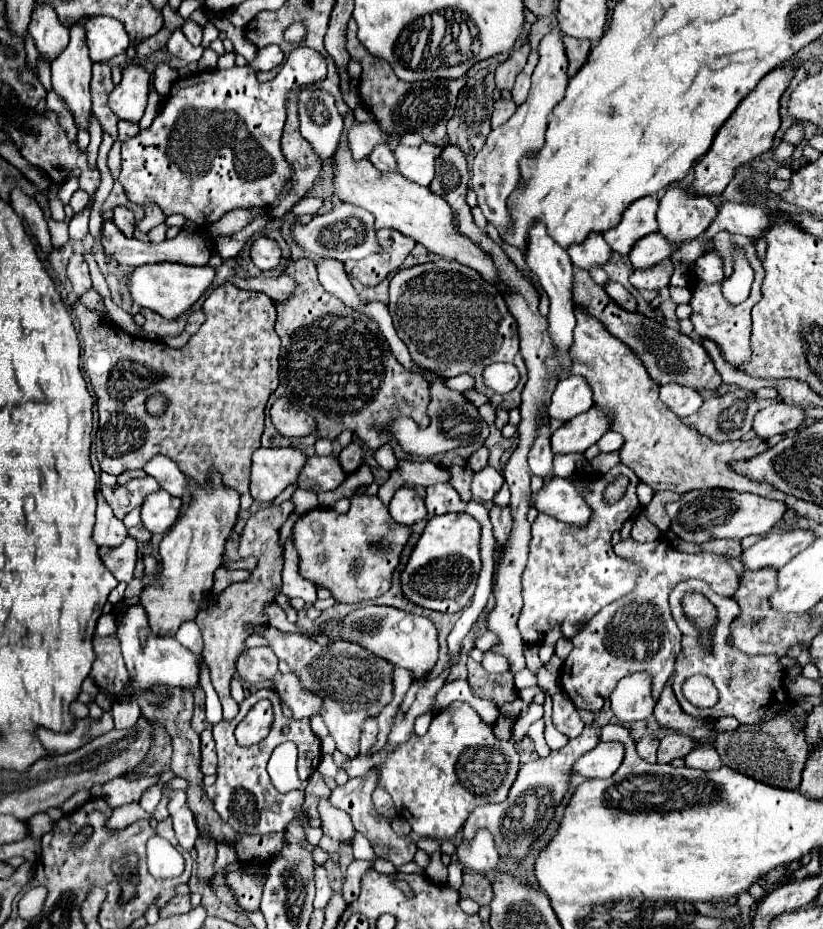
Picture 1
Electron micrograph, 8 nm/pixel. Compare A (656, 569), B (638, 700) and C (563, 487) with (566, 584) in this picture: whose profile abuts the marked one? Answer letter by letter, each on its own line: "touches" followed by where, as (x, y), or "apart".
A: touches (626, 592)
B: apart
C: touches (581, 498)

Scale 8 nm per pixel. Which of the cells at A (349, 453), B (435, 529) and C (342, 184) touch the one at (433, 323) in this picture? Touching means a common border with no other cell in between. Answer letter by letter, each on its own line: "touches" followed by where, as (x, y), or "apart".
A: apart
B: apart
C: touches (468, 267)

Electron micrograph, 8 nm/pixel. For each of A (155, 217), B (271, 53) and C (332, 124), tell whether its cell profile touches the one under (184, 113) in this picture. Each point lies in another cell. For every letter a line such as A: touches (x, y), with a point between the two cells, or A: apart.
A: touches (158, 207)
B: touches (251, 68)
C: touches (308, 86)

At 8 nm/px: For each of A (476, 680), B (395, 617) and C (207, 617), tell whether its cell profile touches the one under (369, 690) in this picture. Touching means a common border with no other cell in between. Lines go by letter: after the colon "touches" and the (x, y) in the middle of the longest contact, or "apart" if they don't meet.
A: apart
B: touches (366, 649)
C: touches (258, 626)

